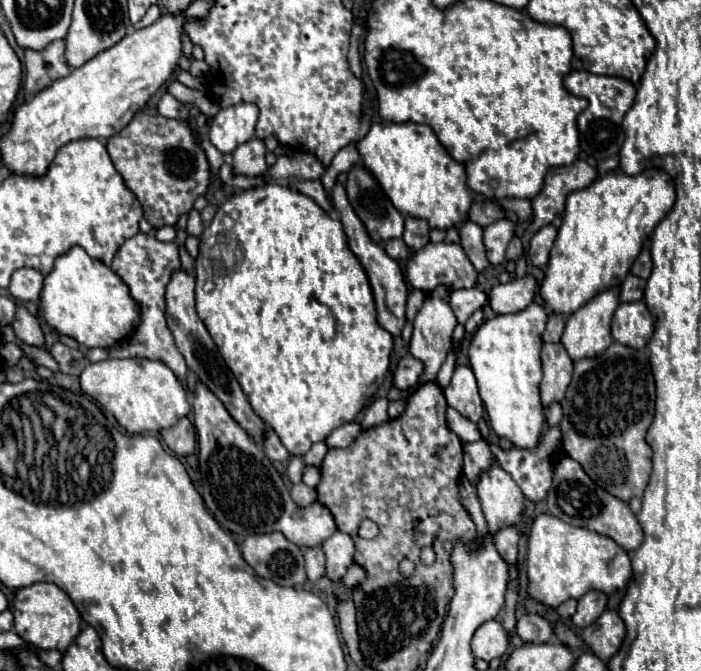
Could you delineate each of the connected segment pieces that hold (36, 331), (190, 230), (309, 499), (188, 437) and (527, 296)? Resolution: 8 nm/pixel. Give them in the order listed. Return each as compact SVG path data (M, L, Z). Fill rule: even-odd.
M17 306L15 320L13 320L13 328L15 328L15 334L25 344L33 344L33 346L43 346L45 344L43 330L39 326L37 316L33 316L25 306Z
M197 210L189 212L189 222L187 222L187 234L191 236L201 236L203 234L203 224L201 224L201 216Z
M299 482L299 484L295 484L293 490L291 490L291 498L293 498L293 502L297 502L299 506L309 506L309 504L313 504L313 502L317 500L317 492L315 492L313 488L305 486L303 482Z
M181 418L179 424L161 430L161 438L177 456L187 456L195 450L195 426L187 418Z
M523 276L513 278L507 284L497 284L489 292L489 306L495 314L513 314L525 310L535 296L535 278Z

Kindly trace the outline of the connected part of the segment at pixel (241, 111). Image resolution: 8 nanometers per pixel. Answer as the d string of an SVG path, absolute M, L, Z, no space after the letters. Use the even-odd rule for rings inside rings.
M249 102L221 108L211 122L209 130L211 144L223 154L233 152L239 144L255 136L257 118L259 118L259 108Z

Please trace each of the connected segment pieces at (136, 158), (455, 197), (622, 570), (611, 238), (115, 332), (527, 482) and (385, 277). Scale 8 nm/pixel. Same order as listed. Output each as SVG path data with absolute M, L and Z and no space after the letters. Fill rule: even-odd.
M137 112L121 132L107 140L107 150L125 184L139 198L153 228L175 226L179 216L193 208L195 198L207 192L209 162L185 120Z
M377 122L357 142L363 168L377 178L401 214L423 218L431 228L453 228L467 218L473 196L465 184L463 164L455 162L427 124Z
M539 514L533 520L527 554L527 596L543 606L557 608L569 598L581 598L589 590L611 594L627 586L631 578L629 554L611 538L569 526L557 516Z
M657 168L637 176L615 170L591 186L571 192L549 256L549 268L539 286L539 296L545 306L555 314L571 316L597 294L619 288L641 252L645 238L669 214L673 204L675 186L669 174Z
M81 246L57 258L53 270L45 276L39 306L51 328L71 336L85 348L111 348L141 324L141 310L129 286L101 260L89 258Z
M553 428L553 430L547 430L539 444L535 448L511 448L511 450L501 450L498 445L489 443L490 450L499 462L501 462L501 468L507 470L511 474L511 478L519 484L519 488L523 490L523 494L531 500L531 502L539 502L539 500L545 500L547 498L547 492L549 492L549 486L553 482L553 466L555 466L555 458L562 452L562 434L559 432L559 428Z
M341 182L335 184L333 188L333 194L331 194L331 200L333 200L333 206L335 210L339 212L341 216L341 224L345 228L345 234L349 238L349 248L353 250L353 254L359 258L359 262L363 264L367 276L369 276L369 282L371 282L371 290L373 290L373 296L377 296L375 300L375 306L377 306L377 320L379 324L391 334L391 336L399 336L403 326L405 326L405 300L407 300L407 284L405 284L405 278L403 278L403 272L399 268L399 264L389 258L383 250L383 246L375 244L367 234L365 234L365 226L361 226L361 220L357 218L357 214L353 214L353 208L349 206L349 200L345 198L345 188Z

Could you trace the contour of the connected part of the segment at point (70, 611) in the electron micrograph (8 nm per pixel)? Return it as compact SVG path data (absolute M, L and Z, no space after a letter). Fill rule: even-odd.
M37 582L17 590L13 598L13 616L15 616L15 632L25 642L41 650L65 652L81 630L81 616L77 608L69 600L69 596L51 582Z

